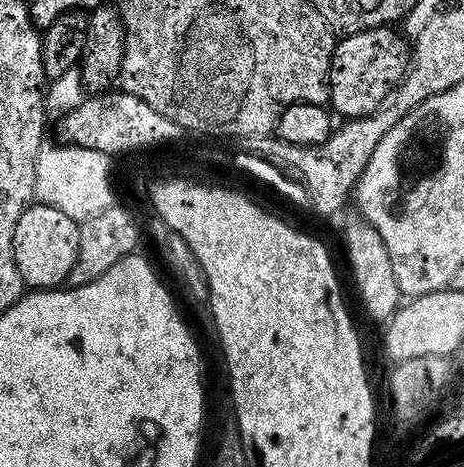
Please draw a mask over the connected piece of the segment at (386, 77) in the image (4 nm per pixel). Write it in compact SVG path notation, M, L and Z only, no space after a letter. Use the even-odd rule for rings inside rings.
M390 26L376 27L346 36L336 46L329 76L329 103L336 116L344 115L344 120L352 121L371 115L406 80L413 51L408 40L399 35Z

